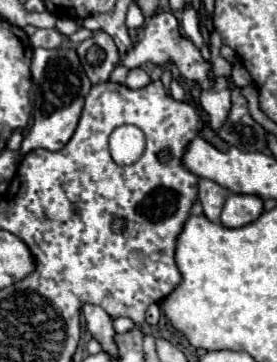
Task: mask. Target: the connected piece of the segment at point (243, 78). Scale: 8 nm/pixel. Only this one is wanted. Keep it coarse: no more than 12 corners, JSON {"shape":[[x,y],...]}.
{"shape":[[241,63],[233,65],[233,81],[237,87],[251,83],[247,69]]}

